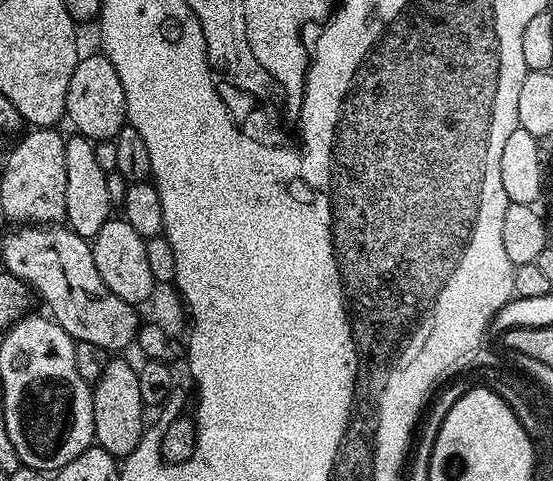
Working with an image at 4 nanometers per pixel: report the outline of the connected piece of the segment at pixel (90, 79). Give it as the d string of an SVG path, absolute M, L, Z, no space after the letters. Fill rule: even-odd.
M104 53L89 54L78 61L75 72L71 72L71 84L67 88L67 104L65 112L68 121L73 121L73 126L78 135L82 138L88 138L90 142L108 142L116 139L117 133L121 127L126 125L125 117L125 97L123 96L123 84L119 81L119 72L115 72L115 64L105 57Z

